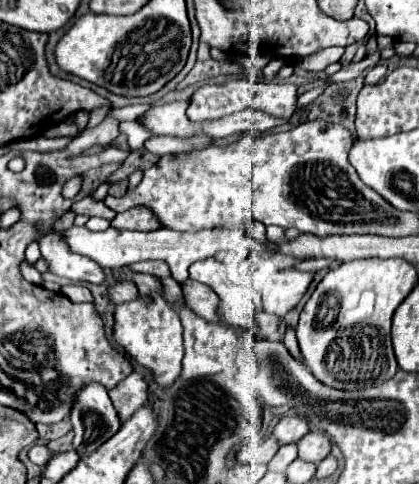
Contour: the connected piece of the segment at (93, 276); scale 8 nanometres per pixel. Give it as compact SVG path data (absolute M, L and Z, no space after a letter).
M51 229L49 233L41 235L37 241L41 247L41 255L49 265L49 271L67 277L71 281L89 281L89 283L103 283L105 275L103 269L93 263L89 257L77 255L69 249L63 231Z

